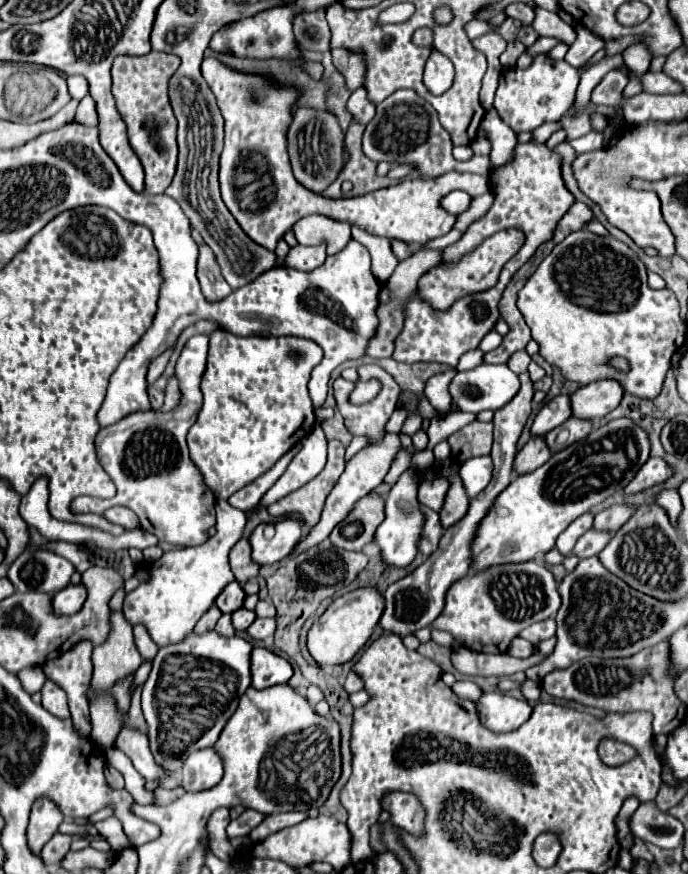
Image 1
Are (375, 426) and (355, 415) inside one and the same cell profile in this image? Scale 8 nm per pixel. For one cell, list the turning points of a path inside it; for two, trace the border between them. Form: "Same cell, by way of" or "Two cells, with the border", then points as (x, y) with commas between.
Same cell, by way of (365, 415)

